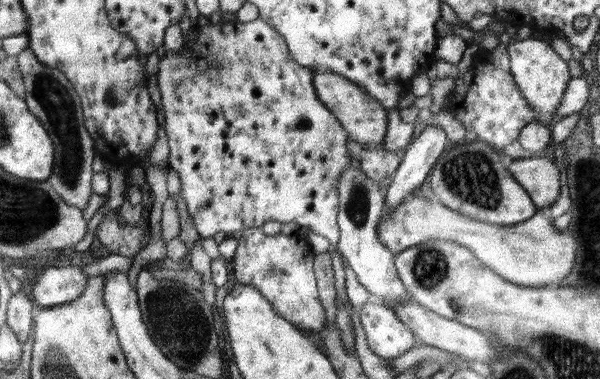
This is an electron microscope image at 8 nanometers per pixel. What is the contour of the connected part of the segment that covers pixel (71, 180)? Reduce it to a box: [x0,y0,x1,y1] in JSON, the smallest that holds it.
[16,47,96,210]

